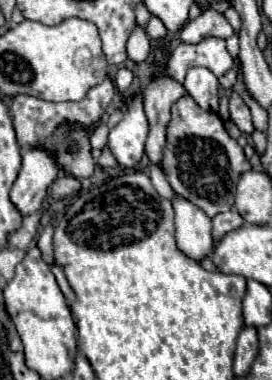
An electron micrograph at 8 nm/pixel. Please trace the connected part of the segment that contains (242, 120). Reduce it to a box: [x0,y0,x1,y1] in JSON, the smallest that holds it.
[230,93,254,133]

